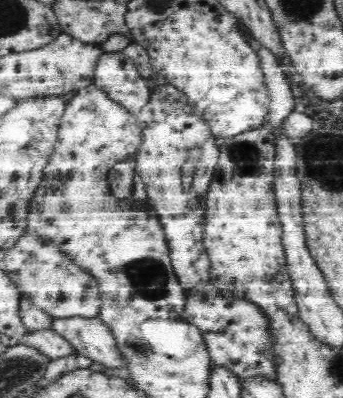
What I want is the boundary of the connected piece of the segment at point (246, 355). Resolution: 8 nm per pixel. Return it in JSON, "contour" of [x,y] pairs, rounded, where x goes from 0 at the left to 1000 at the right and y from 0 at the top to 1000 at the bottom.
{"contour":[[[601,701],[542,726],[528,796],[583,829],[586,857],[615,902],[621,925],[653,925],[694,957],[764,950],[813,957],[810,849],[799,834],[799,802],[743,754],[653,736],[630,724],[627,706]]]}

